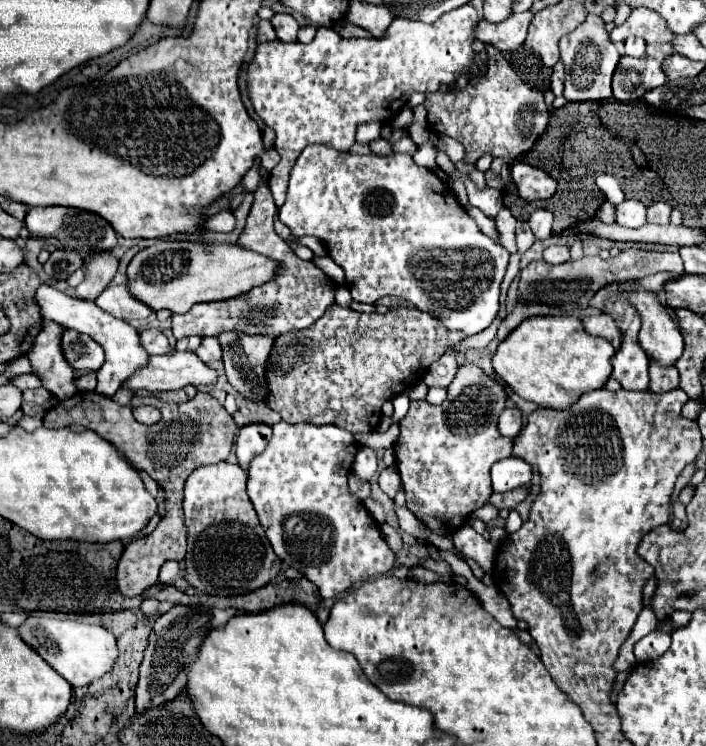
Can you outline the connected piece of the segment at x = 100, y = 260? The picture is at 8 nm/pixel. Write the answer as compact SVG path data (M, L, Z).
M110 251L88 255L84 259L84 281L76 287L76 295L80 299L94 301L114 279L116 269L118 269L118 259Z

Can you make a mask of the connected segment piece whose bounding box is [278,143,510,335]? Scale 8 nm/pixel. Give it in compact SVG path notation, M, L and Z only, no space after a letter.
M322 143L308 145L302 151L302 155L298 157L298 163L292 169L288 195L286 195L284 205L280 207L278 217L280 217L280 221L284 225L288 225L292 229L292 233L296 237L314 235L314 237L318 237L324 243L324 247L326 247L328 255L334 259L334 263L344 269L344 273L346 273L346 285L348 285L354 301L374 305L384 295L404 297L404 299L412 301L420 311L428 311L430 315L436 315L446 327L464 331L466 335L476 335L476 333L484 331L494 321L494 317L498 313L500 283L504 279L510 253L502 245L494 243L488 235L484 235L480 231L480 227L476 225L476 221L458 203L458 199L456 199L456 195L454 195L454 191L452 191L452 187L448 183L440 181L434 175L434 171L416 165L414 159L410 155L406 155L406 153L390 153L390 155L374 155L374 153L370 153L370 155L358 155L358 153L352 153L352 151L336 151L334 147L328 147L328 145L322 145Z

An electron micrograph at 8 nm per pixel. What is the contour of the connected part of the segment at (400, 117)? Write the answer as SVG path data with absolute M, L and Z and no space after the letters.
M406 105L394 119L392 119L392 127L394 129L408 129L408 125L412 123L412 109Z

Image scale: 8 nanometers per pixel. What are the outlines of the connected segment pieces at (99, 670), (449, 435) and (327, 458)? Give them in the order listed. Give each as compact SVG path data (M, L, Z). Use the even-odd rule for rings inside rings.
M30 615L28 621L18 627L20 637L34 649L38 655L58 673L62 675L72 687L86 687L94 679L102 677L110 671L118 659L116 637L106 631L102 625L86 625L76 621L60 621L60 619L46 619Z
M464 363L458 367L454 381L448 387L446 403L434 407L426 401L412 401L410 411L400 421L400 437L394 443L396 467L404 483L406 491L406 507L436 535L442 535L442 525L450 529L458 529L464 525L466 517L486 505L492 495L490 485L490 467L512 455L514 439L502 437L498 431L498 417L506 407L506 391L504 385L496 379L488 377L480 367L472 363Z
M286 423L274 425L274 435L266 449L258 453L248 469L248 497L258 513L258 519L270 539L274 553L288 565L306 575L320 591L324 599L338 597L354 583L366 577L384 575L394 565L394 551L388 547L376 527L372 515L348 489L348 471L356 457L354 435L336 425L312 425L312 423Z

